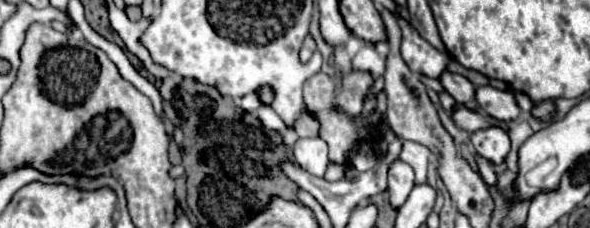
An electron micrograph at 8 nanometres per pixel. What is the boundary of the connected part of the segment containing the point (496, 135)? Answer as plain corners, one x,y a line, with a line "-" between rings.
490,126
484,130
476,130
470,136
470,142
474,146
474,150
488,158
492,164
502,164
506,154
510,152
510,138
506,134
506,130
502,130
500,126

